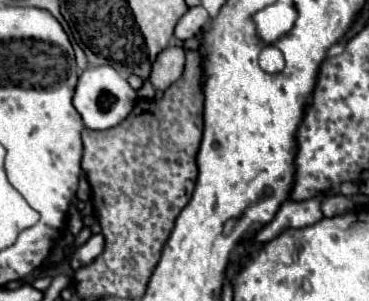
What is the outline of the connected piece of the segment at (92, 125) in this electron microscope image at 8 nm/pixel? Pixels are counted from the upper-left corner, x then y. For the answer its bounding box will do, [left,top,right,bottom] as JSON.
[72,66,136,130]

